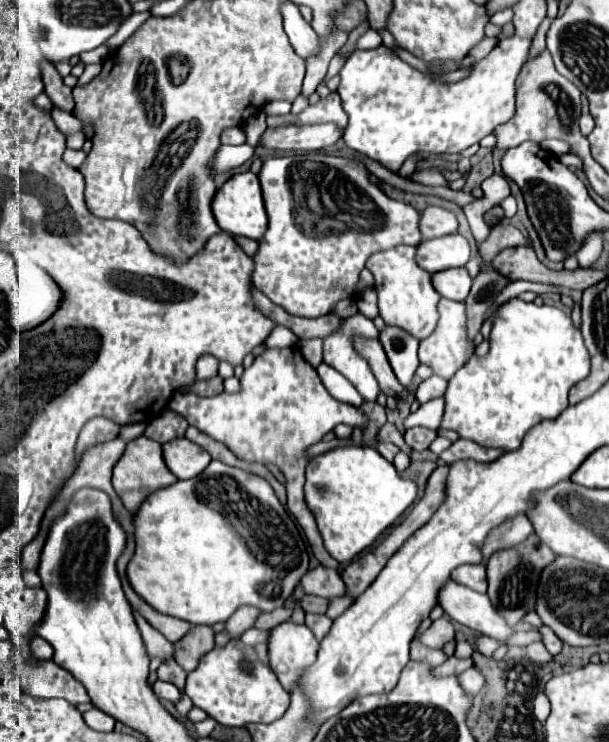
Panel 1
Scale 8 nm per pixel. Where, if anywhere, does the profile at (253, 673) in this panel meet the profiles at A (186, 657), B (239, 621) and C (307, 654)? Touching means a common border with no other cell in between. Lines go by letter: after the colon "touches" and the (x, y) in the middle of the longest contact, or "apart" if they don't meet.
A: touches (199, 660)
B: touches (242, 632)
C: touches (270, 666)

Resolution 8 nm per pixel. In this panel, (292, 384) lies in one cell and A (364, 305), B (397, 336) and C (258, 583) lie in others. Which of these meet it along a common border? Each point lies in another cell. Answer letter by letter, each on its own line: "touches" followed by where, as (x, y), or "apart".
A: apart
B: apart
C: touches (290, 514)

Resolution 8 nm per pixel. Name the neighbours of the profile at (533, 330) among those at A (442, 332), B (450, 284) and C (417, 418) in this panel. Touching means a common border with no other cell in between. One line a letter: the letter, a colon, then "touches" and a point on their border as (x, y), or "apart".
A: touches (460, 368)
B: apart
C: touches (443, 411)

